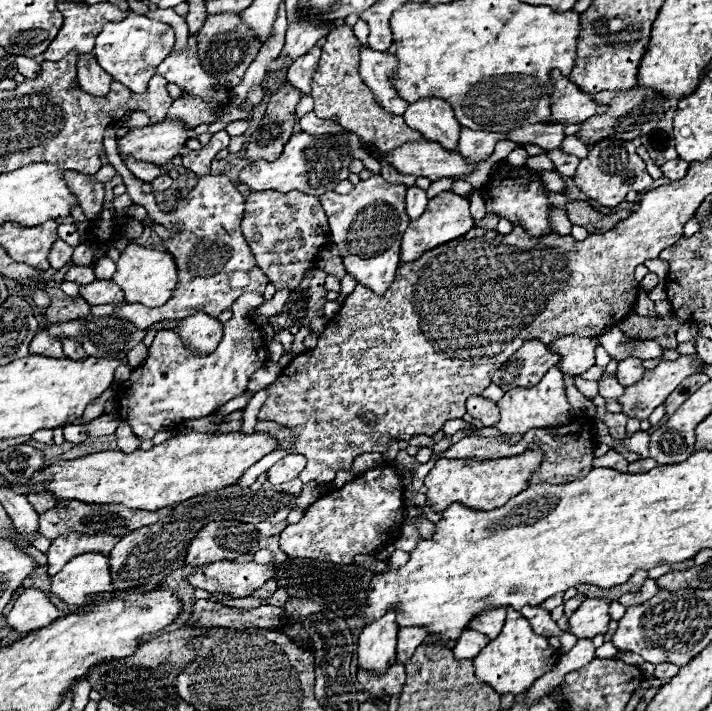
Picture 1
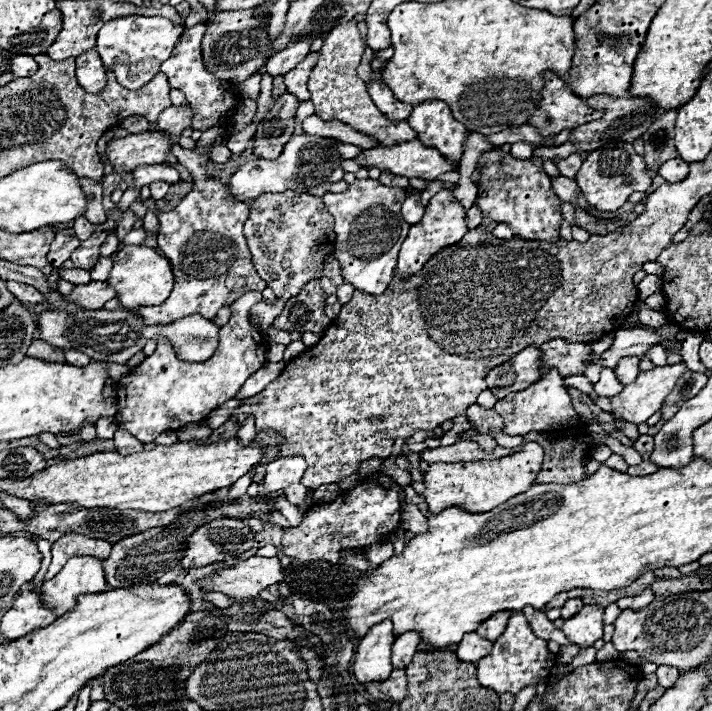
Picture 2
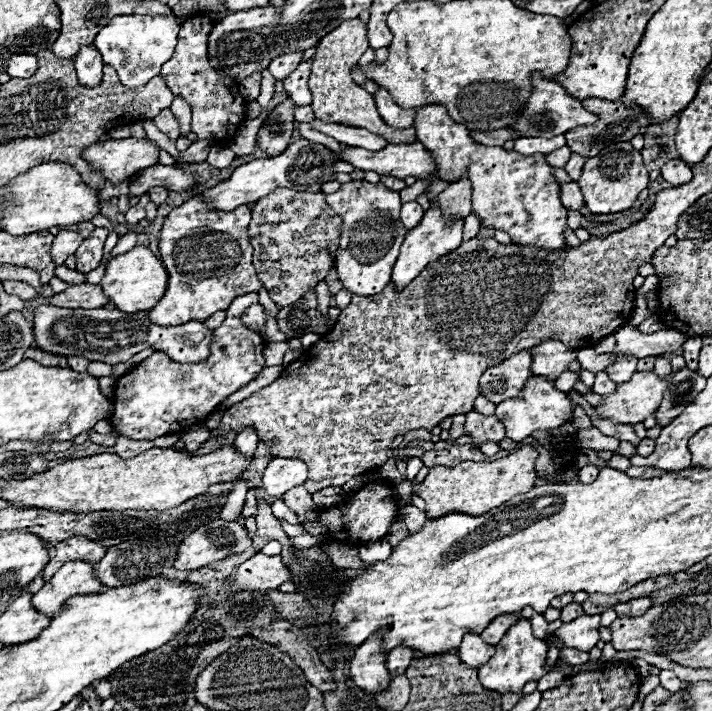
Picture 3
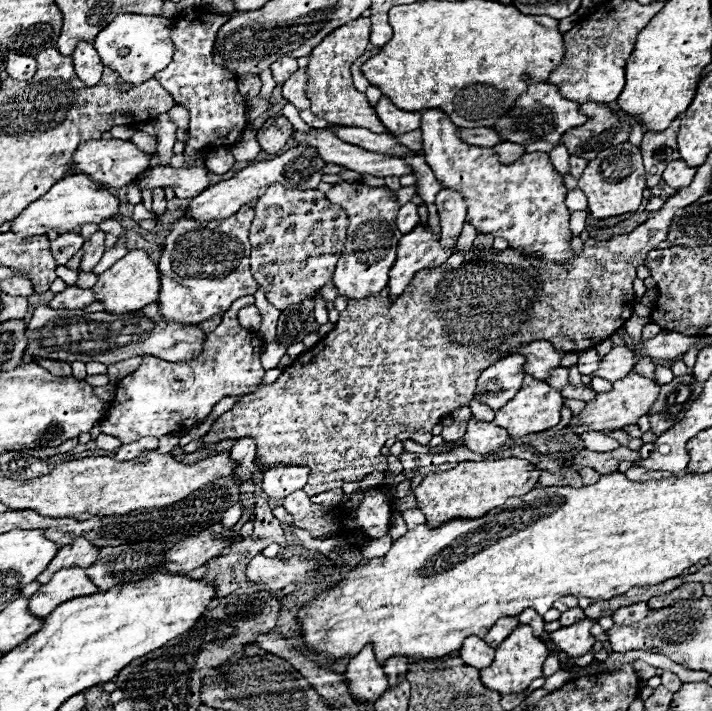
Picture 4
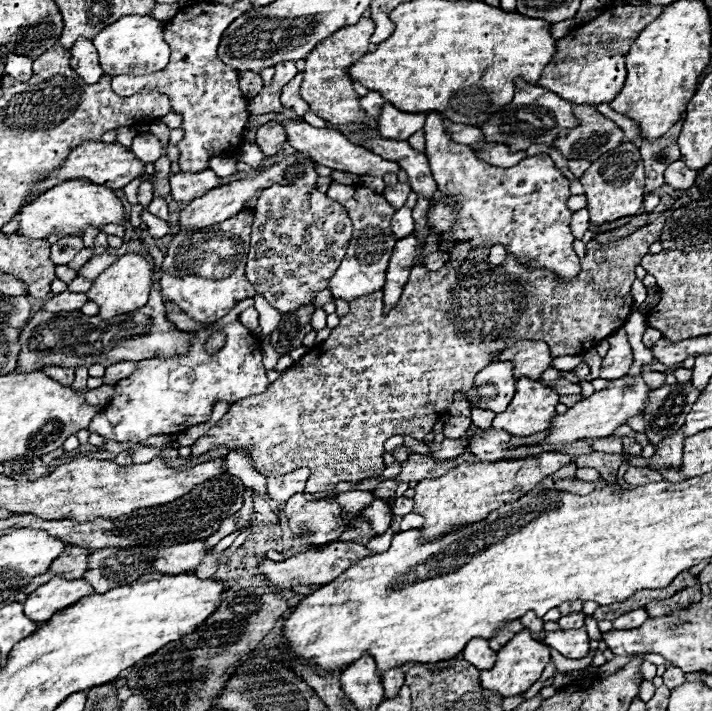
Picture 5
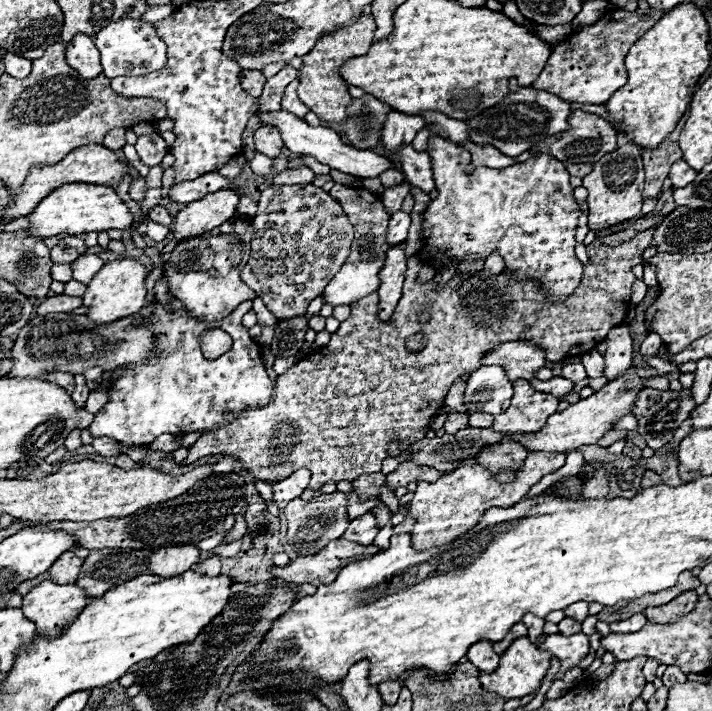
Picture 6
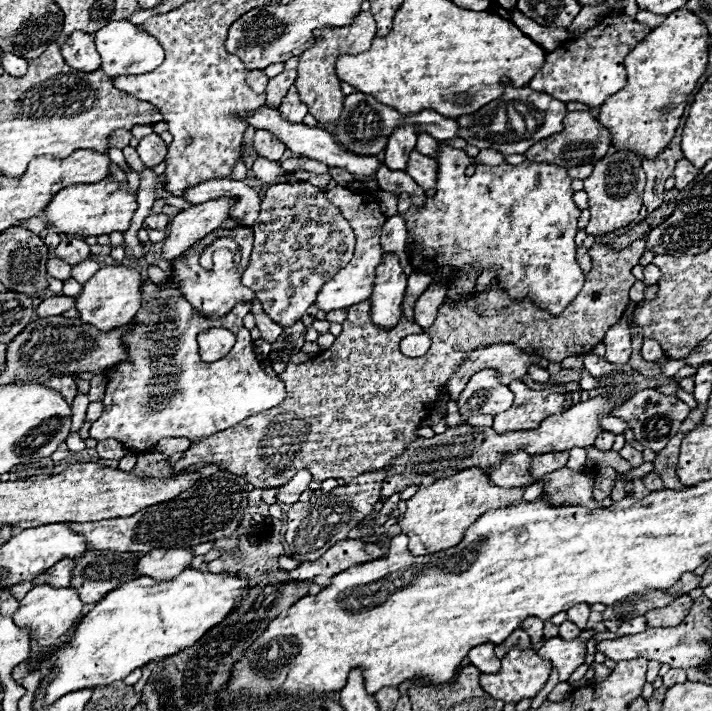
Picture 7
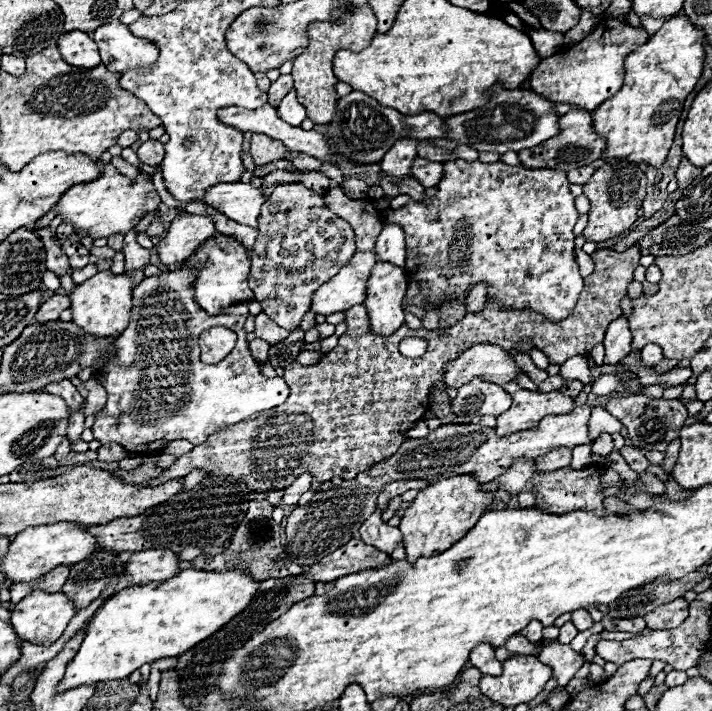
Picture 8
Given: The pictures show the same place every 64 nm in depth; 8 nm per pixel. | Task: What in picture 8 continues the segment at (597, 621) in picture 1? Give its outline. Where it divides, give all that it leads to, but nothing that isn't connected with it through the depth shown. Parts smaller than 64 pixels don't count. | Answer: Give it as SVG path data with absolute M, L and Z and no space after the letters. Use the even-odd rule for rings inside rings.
M556 640L546 644L540 650L538 658L540 662L552 668L554 678L558 680L558 686L566 686L574 678L574 674L580 670L580 666L584 664L584 656L580 652L574 652L570 644L560 644Z

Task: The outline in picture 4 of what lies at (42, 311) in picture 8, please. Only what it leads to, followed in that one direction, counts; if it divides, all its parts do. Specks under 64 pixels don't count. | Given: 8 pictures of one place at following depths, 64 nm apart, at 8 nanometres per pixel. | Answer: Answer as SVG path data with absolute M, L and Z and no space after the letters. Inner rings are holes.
M68 286L64 292L56 294L50 300L50 308L66 308L66 310L84 310L86 306L98 302L94 296L92 288L78 288L78 286Z

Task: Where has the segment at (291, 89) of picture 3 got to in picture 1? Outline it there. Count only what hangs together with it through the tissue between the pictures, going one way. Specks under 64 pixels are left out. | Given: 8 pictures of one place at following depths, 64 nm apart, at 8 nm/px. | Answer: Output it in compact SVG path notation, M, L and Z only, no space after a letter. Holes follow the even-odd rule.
M314 46L312 50L308 50L308 54L296 58L292 62L292 66L288 68L288 82L292 86L296 86L302 94L310 94L310 82L316 72L316 66L318 66L320 52L322 52L322 48Z

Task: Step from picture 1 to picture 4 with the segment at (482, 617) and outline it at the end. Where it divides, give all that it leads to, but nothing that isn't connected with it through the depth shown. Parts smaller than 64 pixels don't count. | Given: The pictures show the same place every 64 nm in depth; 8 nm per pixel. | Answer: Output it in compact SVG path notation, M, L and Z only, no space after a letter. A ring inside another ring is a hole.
M512 616L512 618L500 618L496 620L496 624L488 630L488 634L484 636L484 640L496 648L500 642L504 642L504 638L508 638L508 634L518 626L518 618Z

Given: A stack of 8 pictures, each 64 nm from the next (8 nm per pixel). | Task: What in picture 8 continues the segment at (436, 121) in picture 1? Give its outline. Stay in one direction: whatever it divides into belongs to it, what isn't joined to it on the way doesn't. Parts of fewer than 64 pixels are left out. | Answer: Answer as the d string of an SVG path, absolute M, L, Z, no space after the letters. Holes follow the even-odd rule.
M446 160L444 162L444 176L438 184L438 192L436 196L432 198L424 198L422 202L408 202L404 208L400 210L394 210L394 212L382 212L383 225L388 222L396 222L404 228L404 234L406 234L406 272L408 272L408 278L414 278L420 282L422 286L422 292L410 302L410 312L414 312L416 316L422 318L422 312L424 312L424 298L438 298L438 304L442 304L446 298L454 296L464 296L464 292L478 284L480 280L488 282L488 298L494 298L498 304L504 304L504 306L512 306L512 308L530 308L534 312L540 312L544 314L546 318L550 318L552 322L560 322L562 318L566 318L576 302L578 302L578 296L582 292L582 276L580 276L580 270L578 270L578 264L574 262L574 224L578 220L578 210L574 208L574 196L570 194L570 182L566 180L566 172L562 170L548 170L548 168L526 168L522 164L518 166L508 166L504 162L496 162L496 164L484 164L480 160L474 160L474 162L466 162L466 160Z

